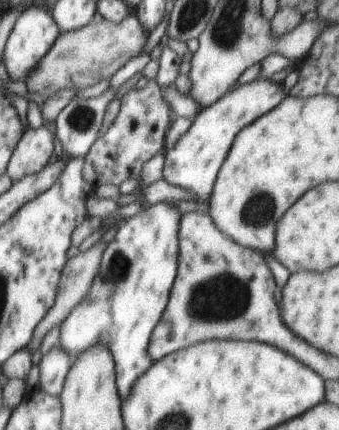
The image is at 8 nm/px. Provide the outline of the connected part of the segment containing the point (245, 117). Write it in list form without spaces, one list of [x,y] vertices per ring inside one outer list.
[[[270,77],[255,78],[230,89],[212,106],[200,110],[174,146],[164,151],[162,178],[176,187],[192,191],[199,199],[197,203],[206,204],[204,200],[212,193],[217,174],[238,132],[278,106],[288,95],[284,93],[282,82],[274,82]]]

